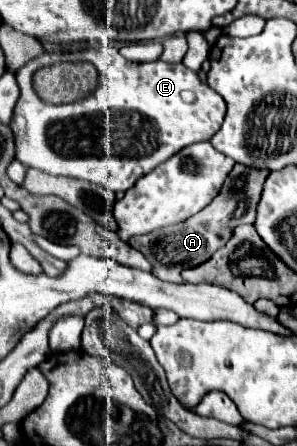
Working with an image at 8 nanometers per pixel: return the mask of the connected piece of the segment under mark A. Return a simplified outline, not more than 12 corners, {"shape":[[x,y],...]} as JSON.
{"shape":[[235,164],[219,196],[131,246],[197,266],[255,222],[269,170]]}

